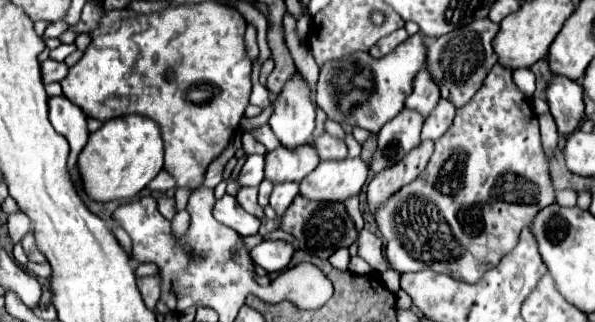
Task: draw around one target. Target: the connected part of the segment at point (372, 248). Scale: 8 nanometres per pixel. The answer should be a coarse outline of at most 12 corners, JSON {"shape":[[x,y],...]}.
{"shape":[[363,230],[359,256],[373,270],[385,272],[391,268],[383,256],[383,244],[375,234]]}

